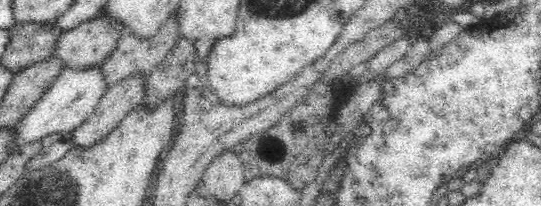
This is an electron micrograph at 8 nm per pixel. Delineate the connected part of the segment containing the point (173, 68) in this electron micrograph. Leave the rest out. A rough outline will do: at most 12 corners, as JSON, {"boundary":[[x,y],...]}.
{"boundary":[[181,37],[150,71],[143,99],[157,106],[196,71],[196,43]]}

